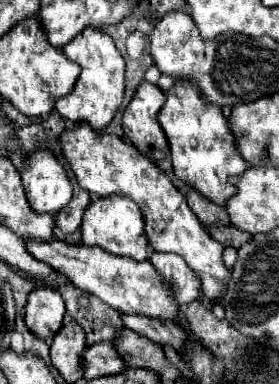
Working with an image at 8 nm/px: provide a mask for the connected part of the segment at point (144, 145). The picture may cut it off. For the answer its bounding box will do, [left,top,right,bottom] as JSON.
[122,81,170,161]

